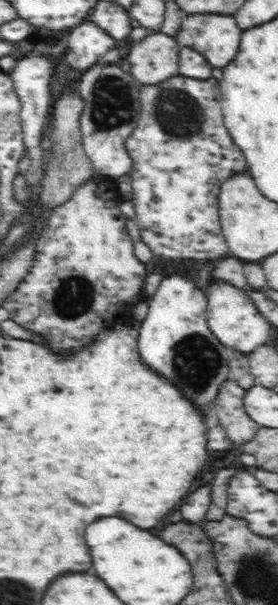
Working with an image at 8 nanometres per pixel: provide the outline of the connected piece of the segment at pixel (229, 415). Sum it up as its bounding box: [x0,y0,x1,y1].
[214,376,257,444]

